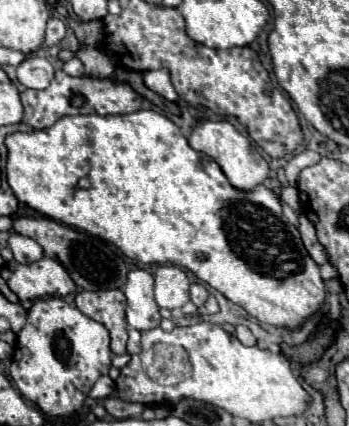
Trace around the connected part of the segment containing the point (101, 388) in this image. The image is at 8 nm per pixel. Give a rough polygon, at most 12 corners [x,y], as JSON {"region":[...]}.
{"region":[[101,376],[91,388],[89,396],[105,400],[113,394],[109,376]]}

